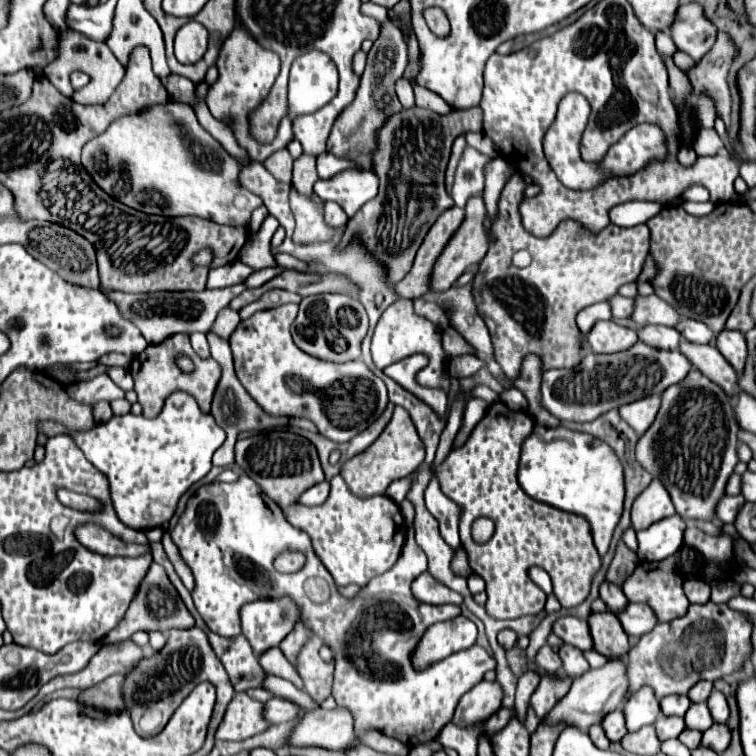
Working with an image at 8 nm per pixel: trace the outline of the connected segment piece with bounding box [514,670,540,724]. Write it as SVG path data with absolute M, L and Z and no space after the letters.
M528 670L520 680L518 680L518 688L516 688L516 702L514 702L514 708L516 708L516 718L518 722L526 722L526 714L528 714L528 700L534 692L534 688L538 686L540 678L538 674L534 674L532 670Z

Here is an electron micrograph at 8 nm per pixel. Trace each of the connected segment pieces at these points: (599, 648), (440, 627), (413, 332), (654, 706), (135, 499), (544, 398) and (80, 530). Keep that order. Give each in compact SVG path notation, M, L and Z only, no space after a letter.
M592 612L588 624L596 652L600 652L606 658L624 658L628 654L630 642L618 616L610 616L610 612L604 614Z
M466 616L438 622L422 636L418 652L414 652L414 666L426 668L434 660L442 660L458 650L466 650L476 642L476 624Z
M396 300L392 306L388 306L388 310L380 316L374 336L372 336L372 360L374 364L382 370L384 364L394 364L410 354L426 354L430 358L428 366L422 368L416 374L416 382L424 388L440 388L446 394L450 392L450 376L448 376L448 368L446 368L446 352L442 348L442 328L436 326L434 322L430 322L428 318L422 318L414 312L412 308L412 300Z
M640 688L636 696L632 696L626 702L624 716L628 732L636 732L642 726L654 724L656 718L660 716L660 706L658 700L654 700L654 692L650 692L650 688Z
M174 392L166 400L162 412L156 418L144 418L134 414L112 416L108 422L98 422L90 430L84 430L84 432L66 430L66 434L72 434L72 440L84 452L88 462L108 478L110 498L112 498L116 516L134 530L148 530L148 528L158 528L166 524L174 516L180 496L194 482L202 480L210 472L212 454L226 440L224 430L216 424L212 414L204 414L202 410L198 410L196 400L184 392Z
M638 342L634 348L618 352L614 356L586 354L582 366L574 370L548 370L542 376L540 402L558 420L592 422L612 408L620 408L622 404L640 400L650 394L662 394L668 386L684 380L690 368L692 364L682 352L658 350L644 342Z
M80 524L74 532L76 540L88 548L90 552L96 552L96 554L102 554L102 556L108 556L108 552L126 552L126 556L140 556L142 552L148 552L150 548L148 546L140 546L140 544L128 544L120 538L116 538L114 534L110 534L108 530L100 528L98 524Z

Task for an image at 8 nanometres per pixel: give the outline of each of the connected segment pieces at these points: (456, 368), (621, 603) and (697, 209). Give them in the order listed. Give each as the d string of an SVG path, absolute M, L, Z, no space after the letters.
M474 354L456 356L449 362L449 375L453 378L466 378L474 375L482 368L482 360L478 360Z
M604 582L604 584L602 584L602 588L600 588L600 598L606 602L608 610L610 610L610 612L614 612L614 614L624 612L624 610L626 610L626 606L630 604L630 602L628 602L628 598L624 596L622 588L618 588L618 586L610 584L610 582Z
M684 202L682 208L692 214L692 216L708 216L712 210L714 210L714 204L712 202L706 202L706 204L698 204L698 202Z

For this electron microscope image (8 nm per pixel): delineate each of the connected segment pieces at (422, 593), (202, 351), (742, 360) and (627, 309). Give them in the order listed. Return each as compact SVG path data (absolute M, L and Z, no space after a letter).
M422 572L414 582L412 582L412 592L416 600L426 602L426 604L462 604L462 598L446 588L442 582L438 582L430 572Z
M194 332L194 334L190 336L190 340L192 340L192 348L194 348L194 352L196 352L198 356L202 356L202 358L210 358L210 346L208 346L206 334L202 334L202 332Z
M724 330L718 334L716 340L718 350L724 354L724 358L732 364L732 368L742 374L744 366L746 366L746 356L748 356L748 346L746 346L746 338L742 332L730 332Z
M616 296L614 300L610 300L612 306L612 314L614 320L622 320L622 318L630 318L634 312L634 298L624 298L624 296Z

